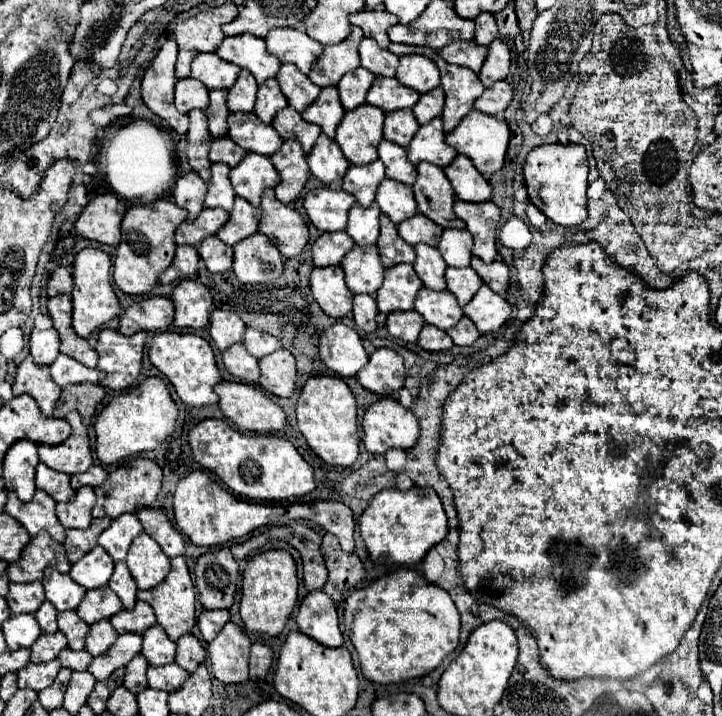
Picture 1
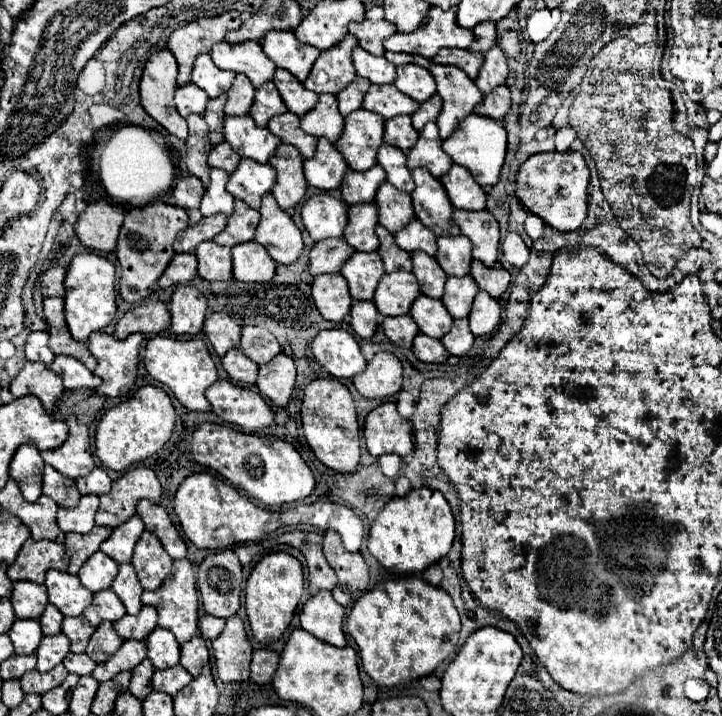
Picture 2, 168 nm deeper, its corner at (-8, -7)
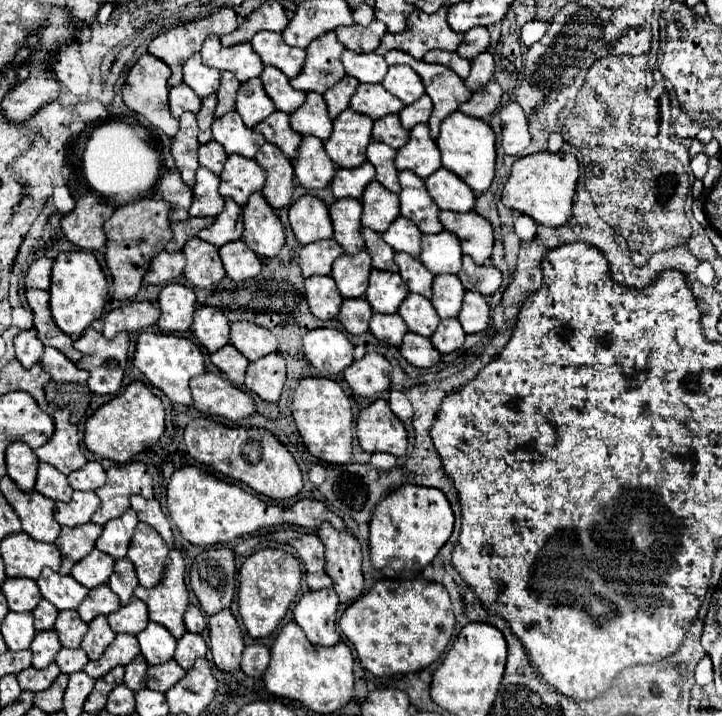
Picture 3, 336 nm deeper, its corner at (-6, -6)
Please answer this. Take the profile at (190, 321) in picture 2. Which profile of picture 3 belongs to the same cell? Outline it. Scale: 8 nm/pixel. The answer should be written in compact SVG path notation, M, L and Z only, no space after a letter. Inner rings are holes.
M167 284L159 294L161 318L157 320L157 326L163 332L187 332L193 324L195 304L197 296L193 288L183 284Z

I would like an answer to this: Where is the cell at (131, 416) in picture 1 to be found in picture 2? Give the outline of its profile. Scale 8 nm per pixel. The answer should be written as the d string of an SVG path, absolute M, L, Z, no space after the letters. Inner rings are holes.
M145 385L135 391L127 401L111 407L99 421L95 431L95 453L101 463L113 471L125 471L129 465L139 463L157 453L171 437L175 425L175 409L169 395L155 385Z

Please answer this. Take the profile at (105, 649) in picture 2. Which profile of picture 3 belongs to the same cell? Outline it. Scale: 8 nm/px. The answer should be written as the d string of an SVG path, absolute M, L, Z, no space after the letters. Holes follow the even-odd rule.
M97 616L89 624L89 632L85 634L81 648L87 652L89 660L99 660L103 656L103 652L107 650L107 646L113 642L113 638L115 638L115 632L109 628L107 618Z

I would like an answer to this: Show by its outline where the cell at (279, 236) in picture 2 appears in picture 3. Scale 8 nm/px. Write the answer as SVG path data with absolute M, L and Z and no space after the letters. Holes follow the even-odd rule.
M255 192L243 208L245 244L263 258L273 258L285 246L287 234L273 208L267 204L263 194Z

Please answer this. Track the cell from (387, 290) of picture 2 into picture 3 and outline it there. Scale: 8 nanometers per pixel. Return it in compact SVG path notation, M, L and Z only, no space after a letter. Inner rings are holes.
M373 270L369 276L369 288L365 292L365 300L371 304L373 312L395 314L407 294L409 288L397 272Z

